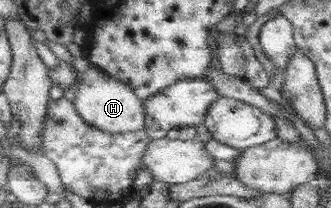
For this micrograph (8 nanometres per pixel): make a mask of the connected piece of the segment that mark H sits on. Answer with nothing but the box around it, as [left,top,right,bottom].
[74,63,146,133]

